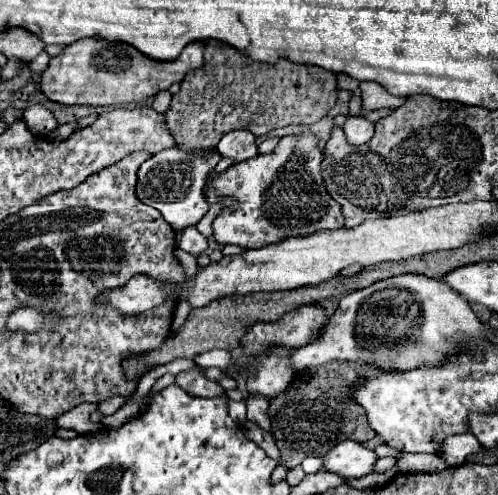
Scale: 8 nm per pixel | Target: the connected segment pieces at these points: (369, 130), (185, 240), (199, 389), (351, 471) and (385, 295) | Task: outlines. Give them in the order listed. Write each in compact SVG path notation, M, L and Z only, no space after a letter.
M352 117L344 125L344 133L350 145L362 145L374 135L374 123L370 123L366 117Z
M188 227L182 233L182 243L180 247L188 253L198 256L205 252L208 247L208 239L204 237L196 227Z
M184 371L184 373L178 373L174 383L188 391L190 395L196 395L196 397L218 397L218 395L224 395L224 389L216 383L216 381L210 381L206 379L200 371Z
M340 441L322 457L322 467L328 473L336 473L346 479L358 479L372 471L376 461L374 451L356 441Z
M396 275L376 281L370 287L348 293L334 311L320 341L298 347L290 353L294 375L300 371L336 361L376 361L386 369L414 369L416 365L434 365L444 355L456 353L466 339L476 341L482 333L480 321L468 301L452 291L442 279L422 275Z

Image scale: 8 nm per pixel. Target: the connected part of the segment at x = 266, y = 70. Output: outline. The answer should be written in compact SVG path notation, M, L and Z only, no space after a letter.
M212 39L204 51L204 65L200 69L192 69L184 77L180 91L172 97L170 109L164 113L164 123L168 125L168 131L176 139L178 147L184 151L216 147L222 135L236 129L246 129L258 137L286 125L312 125L328 115L328 111L334 107L338 99L336 77L338 75L328 69L292 63L286 61L286 57L280 57L276 63L258 63L252 61L244 51Z

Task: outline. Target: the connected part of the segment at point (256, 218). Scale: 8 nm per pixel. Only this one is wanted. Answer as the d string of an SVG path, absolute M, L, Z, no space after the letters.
M286 135L272 153L256 155L216 175L212 183L205 186L206 201L210 204L225 197L234 197L240 205L236 209L222 211L214 219L214 241L218 245L258 249L288 237L302 237L322 229L344 227L340 205L324 189L320 161L322 151L318 149L314 135Z

